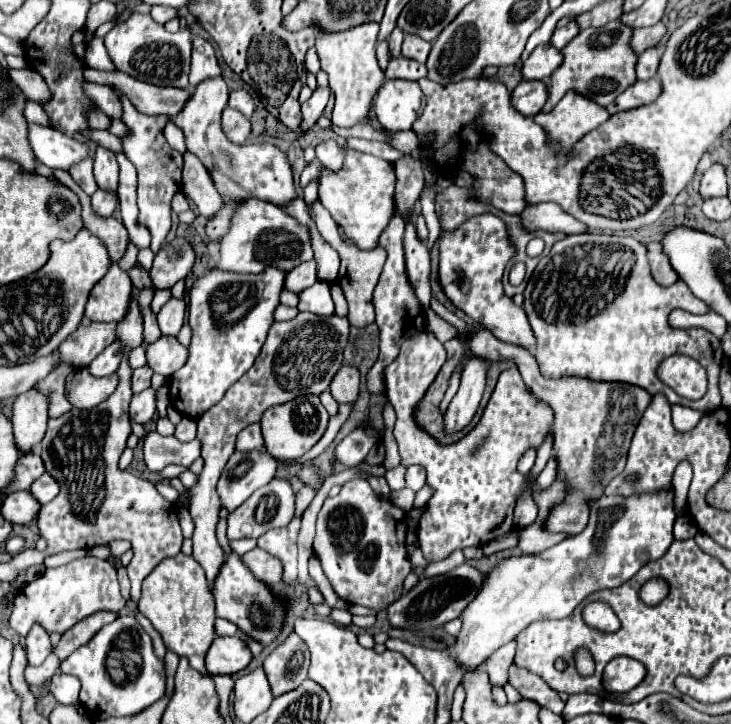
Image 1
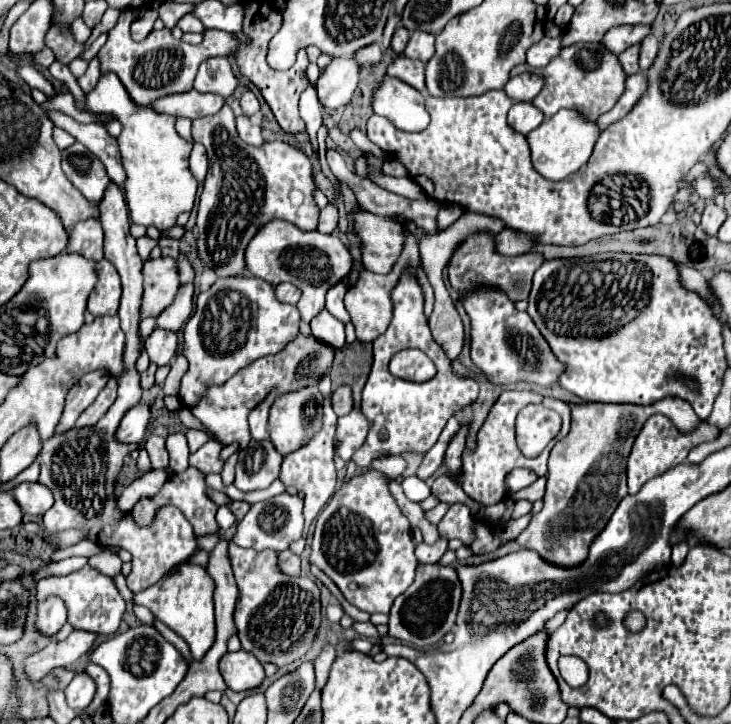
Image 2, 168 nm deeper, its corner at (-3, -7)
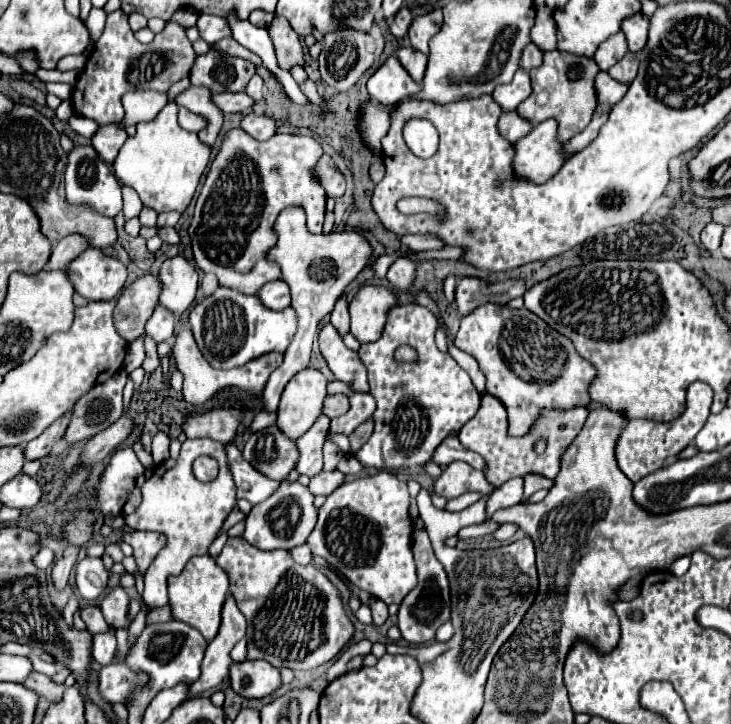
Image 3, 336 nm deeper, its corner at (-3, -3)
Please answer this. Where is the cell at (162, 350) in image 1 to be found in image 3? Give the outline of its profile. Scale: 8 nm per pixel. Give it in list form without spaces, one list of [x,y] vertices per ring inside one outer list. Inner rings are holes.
[[[157,306],[145,326],[145,334],[151,336],[155,340],[155,344],[167,342],[169,338],[175,336],[175,316],[169,310],[165,310],[163,306]]]

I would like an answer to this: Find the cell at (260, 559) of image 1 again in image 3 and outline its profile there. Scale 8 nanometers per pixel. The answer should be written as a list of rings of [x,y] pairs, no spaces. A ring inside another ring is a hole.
[[[307,544],[293,548],[293,550],[291,550],[291,556],[293,556],[293,560],[295,560],[297,564],[301,564],[301,566],[309,564],[309,562],[311,562],[311,558],[313,558],[313,556],[311,556],[311,550],[309,550],[309,546],[307,546]]]

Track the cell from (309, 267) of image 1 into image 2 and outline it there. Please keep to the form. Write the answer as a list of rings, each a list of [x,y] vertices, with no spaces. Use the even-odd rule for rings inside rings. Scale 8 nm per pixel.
[[[277,284],[275,286],[275,296],[279,302],[287,302],[287,304],[297,304],[299,300],[299,290],[293,286],[293,284]]]

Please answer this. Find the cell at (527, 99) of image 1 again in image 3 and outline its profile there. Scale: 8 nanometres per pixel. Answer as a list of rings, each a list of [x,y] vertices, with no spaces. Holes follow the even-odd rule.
[[[503,112],[501,118],[499,118],[499,132],[501,136],[505,136],[509,142],[517,142],[519,138],[527,136],[531,132],[531,122],[521,118],[517,112]]]

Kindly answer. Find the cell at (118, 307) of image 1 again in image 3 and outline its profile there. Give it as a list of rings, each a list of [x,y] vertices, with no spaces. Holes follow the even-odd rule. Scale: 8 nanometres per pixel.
[[[89,248],[79,258],[75,258],[67,270],[75,284],[77,294],[91,302],[113,300],[127,278],[127,268],[119,260],[101,254],[99,248]]]

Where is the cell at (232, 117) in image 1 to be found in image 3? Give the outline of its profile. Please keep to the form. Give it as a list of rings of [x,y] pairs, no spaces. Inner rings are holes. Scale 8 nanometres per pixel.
[[[249,112],[249,114],[243,116],[241,128],[247,134],[251,134],[255,140],[269,140],[275,134],[275,130],[277,130],[277,126],[275,126],[275,122],[271,118],[259,116],[255,112]]]

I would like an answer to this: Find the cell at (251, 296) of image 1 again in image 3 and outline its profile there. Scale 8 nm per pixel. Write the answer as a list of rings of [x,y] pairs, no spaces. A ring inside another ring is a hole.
[[[219,286],[215,294],[197,302],[189,314],[189,326],[197,348],[213,368],[235,368],[267,352],[285,352],[297,332],[297,316],[289,306],[281,312],[271,312],[259,304],[257,294],[243,294]]]

